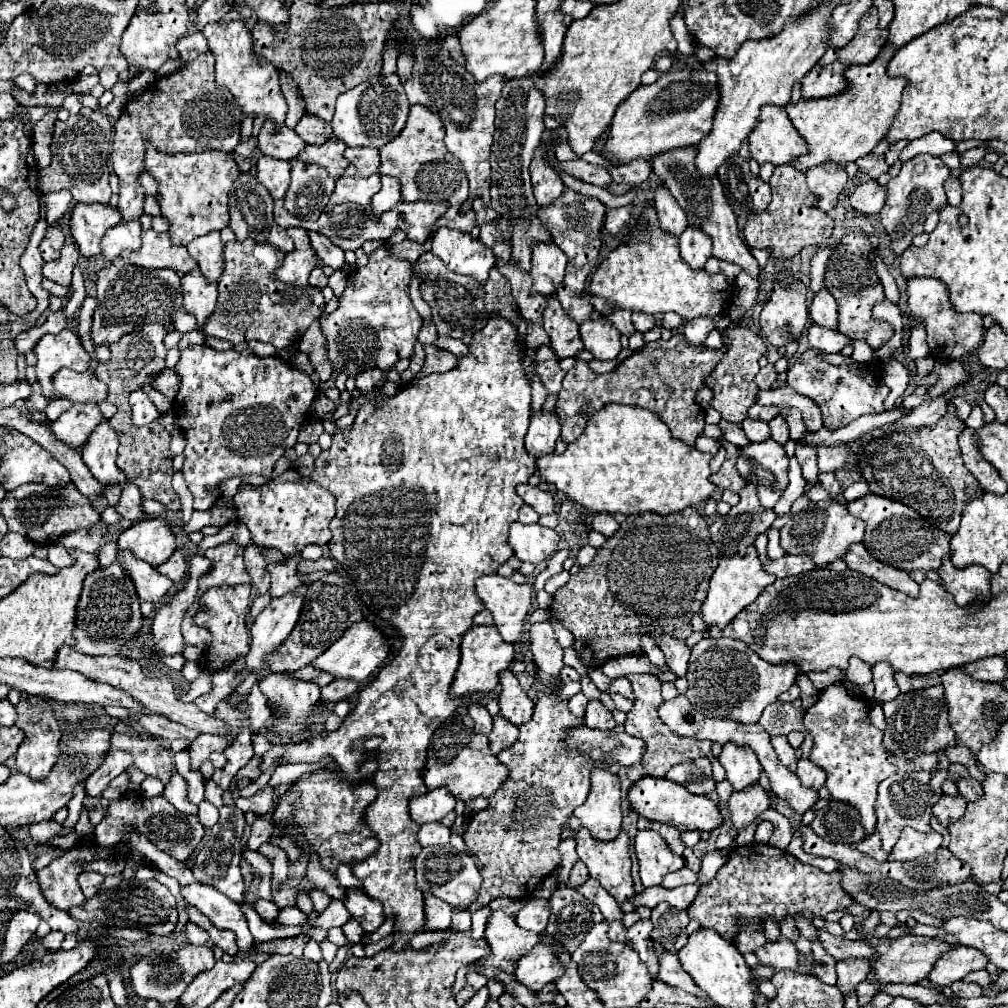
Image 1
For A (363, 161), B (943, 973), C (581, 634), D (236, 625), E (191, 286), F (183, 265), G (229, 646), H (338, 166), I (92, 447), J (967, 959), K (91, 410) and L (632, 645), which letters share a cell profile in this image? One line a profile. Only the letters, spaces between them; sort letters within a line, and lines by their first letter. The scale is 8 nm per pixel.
A
B J
C L
D G
E
F
H
I
K

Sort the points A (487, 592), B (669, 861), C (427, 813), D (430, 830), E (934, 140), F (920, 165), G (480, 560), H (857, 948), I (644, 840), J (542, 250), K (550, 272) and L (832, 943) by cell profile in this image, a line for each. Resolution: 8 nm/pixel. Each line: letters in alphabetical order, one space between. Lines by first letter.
A
B I
C
D
E
F
G
H L
J K

